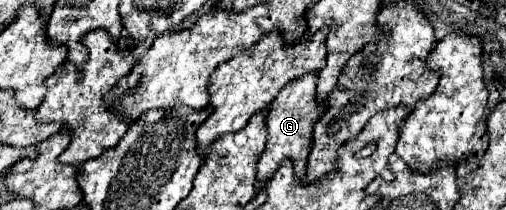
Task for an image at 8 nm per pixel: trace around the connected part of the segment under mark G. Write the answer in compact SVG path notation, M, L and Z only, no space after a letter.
M308 72L298 80L292 80L290 84L286 84L286 88L282 88L282 92L278 92L278 96L274 98L274 104L270 104L270 114L266 118L268 142L266 142L264 154L258 160L258 176L256 176L260 186L268 182L268 176L272 176L280 168L284 158L290 158L294 162L296 176L306 174L306 162L312 148L310 142L312 142L314 124L320 120L322 112L328 106L326 102L316 100L316 82L318 82L318 72Z

